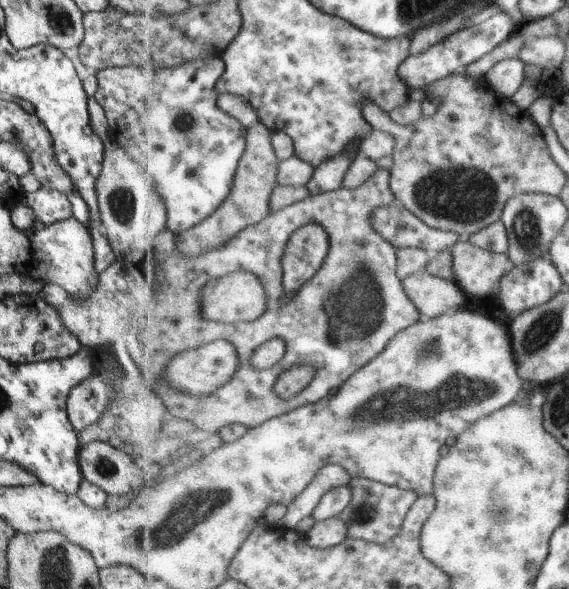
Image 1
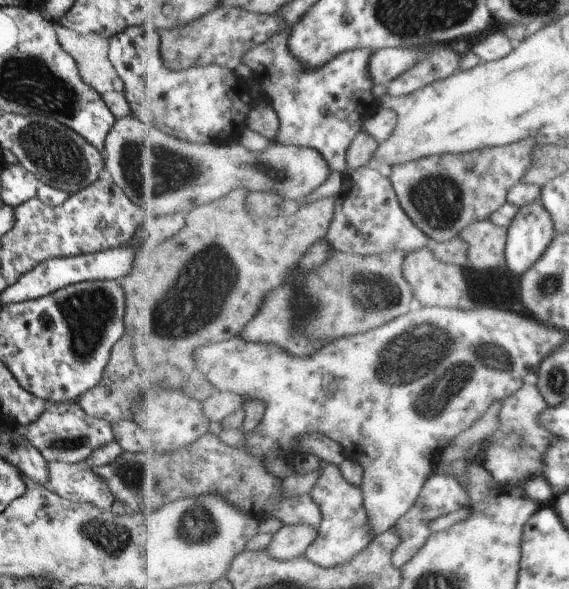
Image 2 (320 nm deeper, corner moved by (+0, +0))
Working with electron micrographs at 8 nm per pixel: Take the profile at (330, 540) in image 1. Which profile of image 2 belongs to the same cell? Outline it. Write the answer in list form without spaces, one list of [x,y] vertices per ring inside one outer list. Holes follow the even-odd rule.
[[[285,525],[273,534],[265,549],[275,560],[288,561],[306,554],[318,530],[311,525]]]

